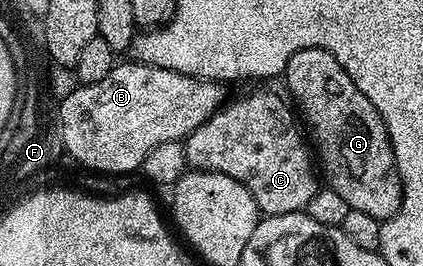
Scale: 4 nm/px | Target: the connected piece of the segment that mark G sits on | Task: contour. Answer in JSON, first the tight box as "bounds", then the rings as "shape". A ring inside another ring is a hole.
{"bounds":[281,46,403,220],"shape":[[[320,46],[313,48],[301,48],[291,54],[289,64],[281,75],[282,81],[287,81],[286,93],[295,97],[294,105],[299,105],[298,113],[303,113],[302,121],[307,121],[306,129],[309,131],[310,141],[315,141],[314,149],[317,151],[317,162],[321,167],[322,177],[327,177],[326,185],[333,191],[339,193],[349,204],[351,210],[365,212],[368,216],[380,220],[386,220],[394,216],[401,208],[403,199],[403,185],[399,179],[399,169],[393,156],[391,141],[387,139],[387,129],[373,104],[353,84],[349,72],[337,64],[337,60],[329,52],[325,52]]]}

